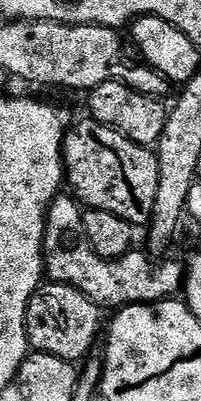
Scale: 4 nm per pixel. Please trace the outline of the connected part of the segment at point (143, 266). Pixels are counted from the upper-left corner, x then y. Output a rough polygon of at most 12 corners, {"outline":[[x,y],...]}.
{"outline":[[75,197],[48,209],[44,272],[95,306],[163,302],[185,263],[94,252]]}

